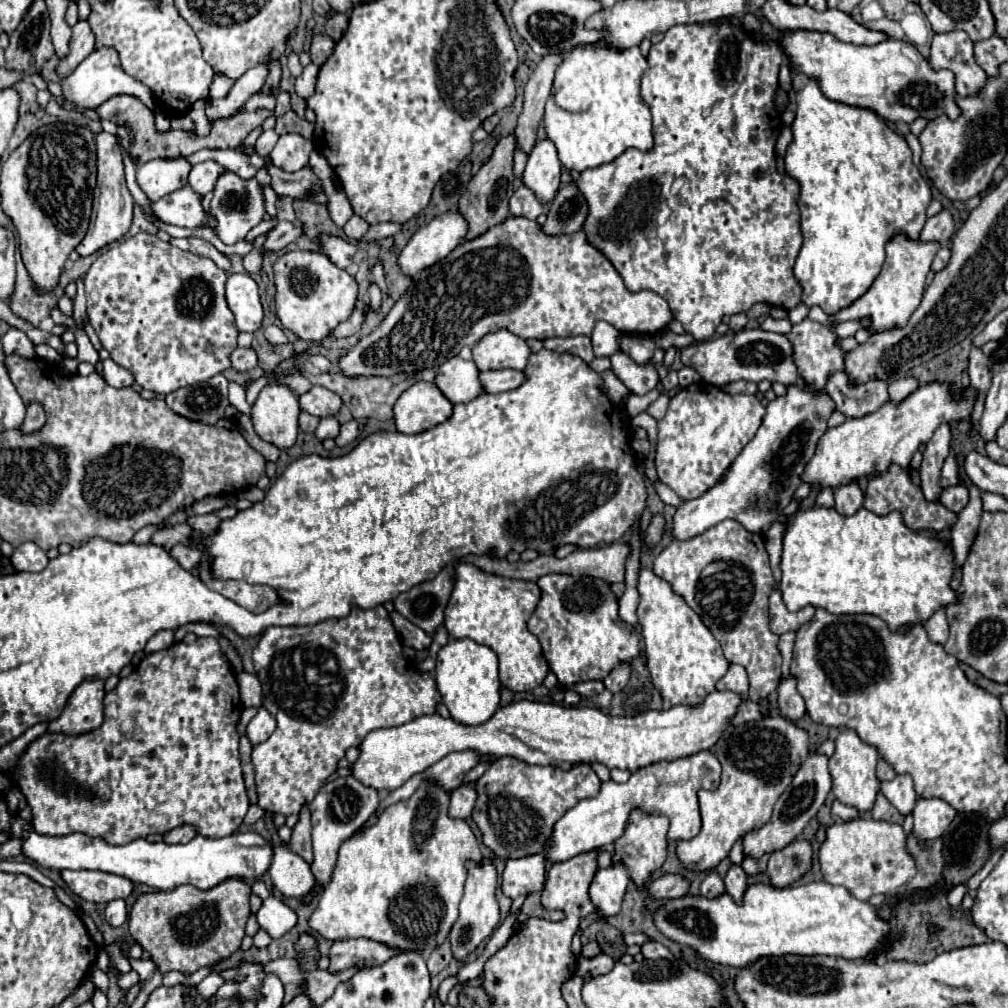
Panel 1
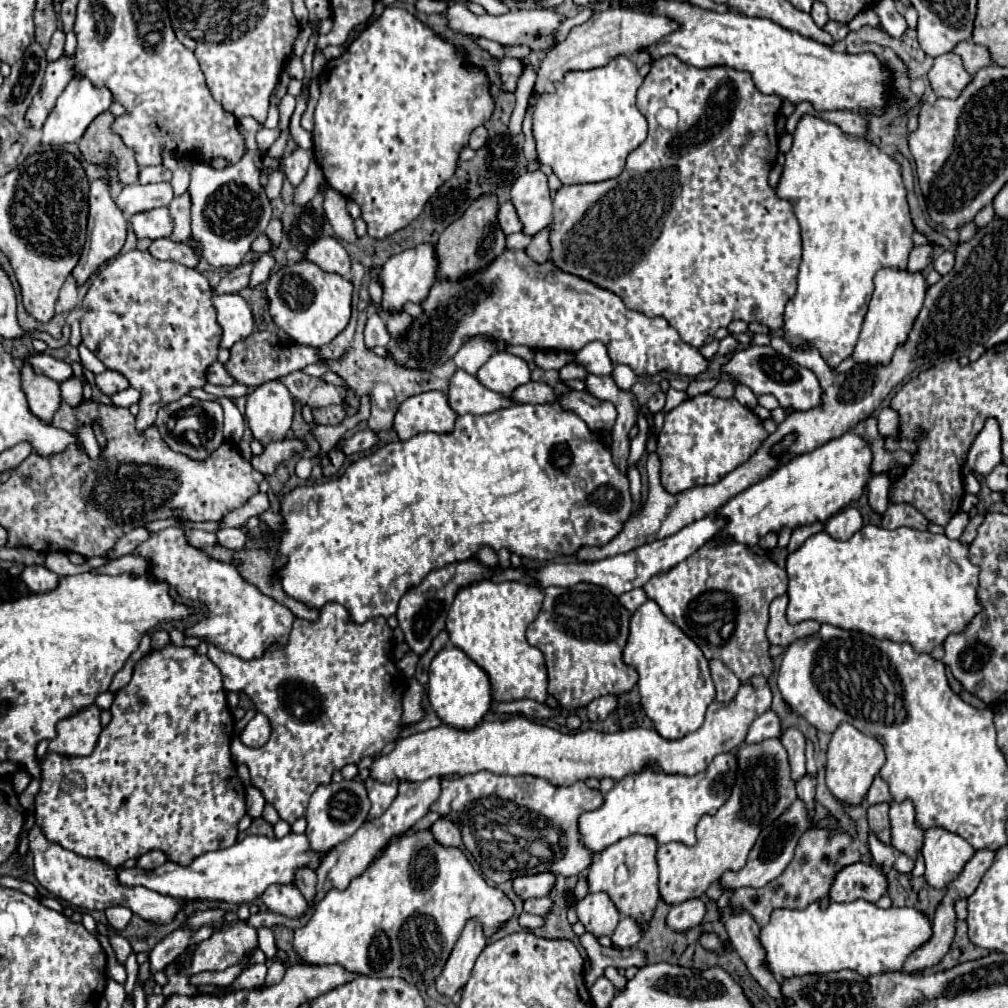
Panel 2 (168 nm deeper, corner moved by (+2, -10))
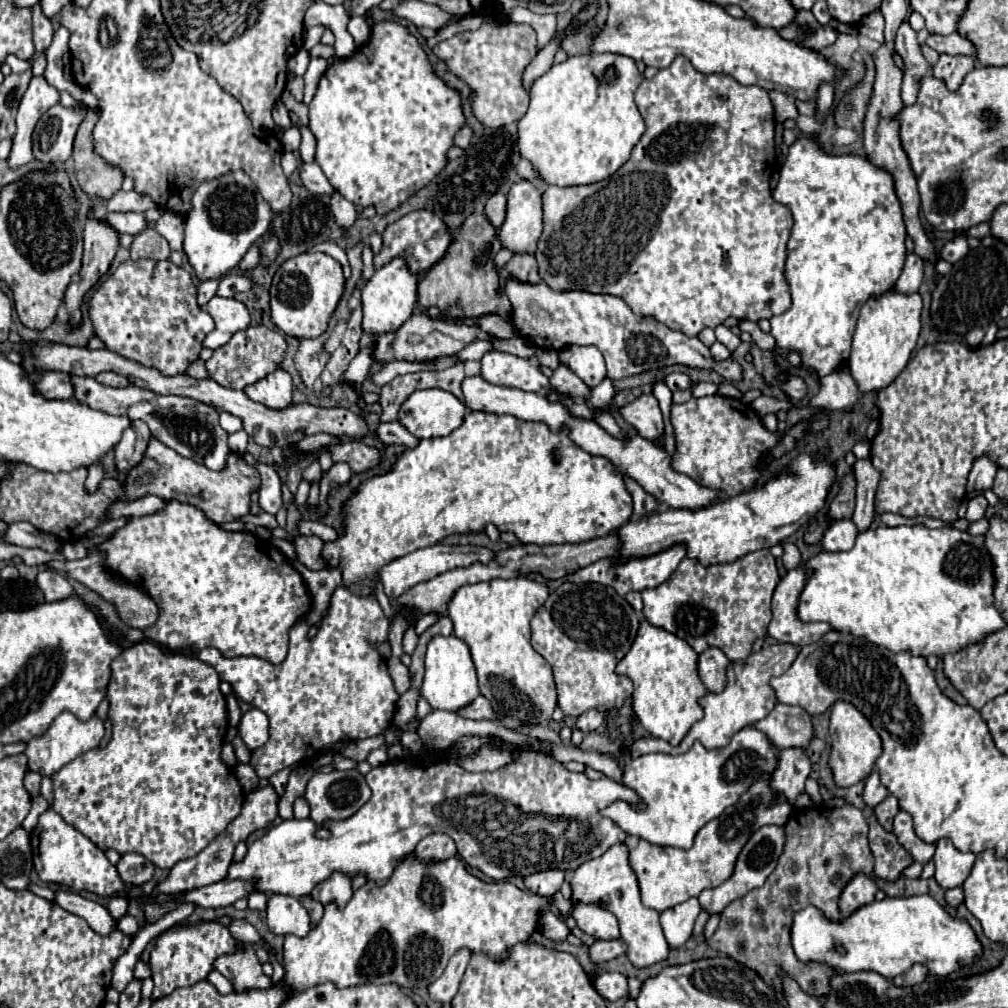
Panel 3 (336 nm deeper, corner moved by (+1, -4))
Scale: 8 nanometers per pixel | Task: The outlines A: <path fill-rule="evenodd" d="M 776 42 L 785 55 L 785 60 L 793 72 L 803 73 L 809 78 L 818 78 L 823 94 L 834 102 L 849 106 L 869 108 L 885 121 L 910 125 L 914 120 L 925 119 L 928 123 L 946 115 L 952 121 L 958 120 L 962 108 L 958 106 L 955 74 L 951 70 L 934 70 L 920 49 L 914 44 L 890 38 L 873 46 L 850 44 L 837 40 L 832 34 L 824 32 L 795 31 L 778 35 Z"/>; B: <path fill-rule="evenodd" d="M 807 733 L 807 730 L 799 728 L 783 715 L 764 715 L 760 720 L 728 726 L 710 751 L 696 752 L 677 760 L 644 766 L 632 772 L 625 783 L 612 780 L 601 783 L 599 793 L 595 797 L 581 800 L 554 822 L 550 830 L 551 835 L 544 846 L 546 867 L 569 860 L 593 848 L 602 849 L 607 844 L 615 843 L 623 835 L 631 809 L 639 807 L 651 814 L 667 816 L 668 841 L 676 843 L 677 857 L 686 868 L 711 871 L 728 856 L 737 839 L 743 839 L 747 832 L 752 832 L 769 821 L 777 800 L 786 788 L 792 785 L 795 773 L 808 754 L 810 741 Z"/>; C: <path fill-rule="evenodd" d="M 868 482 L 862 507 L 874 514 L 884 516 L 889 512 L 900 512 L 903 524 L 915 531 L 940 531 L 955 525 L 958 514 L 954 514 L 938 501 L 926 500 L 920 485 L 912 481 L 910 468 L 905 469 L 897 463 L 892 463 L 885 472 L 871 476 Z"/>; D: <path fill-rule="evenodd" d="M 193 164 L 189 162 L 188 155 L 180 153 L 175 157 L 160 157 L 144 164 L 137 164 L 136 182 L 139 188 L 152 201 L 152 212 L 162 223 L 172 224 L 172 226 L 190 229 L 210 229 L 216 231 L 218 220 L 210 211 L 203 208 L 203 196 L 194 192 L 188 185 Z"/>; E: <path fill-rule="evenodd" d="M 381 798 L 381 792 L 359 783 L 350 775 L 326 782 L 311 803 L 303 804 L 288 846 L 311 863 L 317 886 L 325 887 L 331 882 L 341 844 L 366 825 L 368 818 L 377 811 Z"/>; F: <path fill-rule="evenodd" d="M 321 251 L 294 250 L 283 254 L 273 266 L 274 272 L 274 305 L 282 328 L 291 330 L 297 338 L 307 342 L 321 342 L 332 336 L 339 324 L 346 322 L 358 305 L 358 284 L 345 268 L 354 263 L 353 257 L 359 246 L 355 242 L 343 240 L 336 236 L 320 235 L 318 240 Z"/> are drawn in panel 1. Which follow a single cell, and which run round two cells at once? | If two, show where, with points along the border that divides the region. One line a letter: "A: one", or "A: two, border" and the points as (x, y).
A: one
B: two, border (710, 751), (721, 768), (718, 784), (697, 791), (700, 830), (693, 837), (676, 843)
C: one
D: two, border (187, 185), (164, 195), (153, 203)
E: two, border (308, 803), (313, 855), (311, 863)
F: two, border (319, 251), (332, 261), (344, 269)

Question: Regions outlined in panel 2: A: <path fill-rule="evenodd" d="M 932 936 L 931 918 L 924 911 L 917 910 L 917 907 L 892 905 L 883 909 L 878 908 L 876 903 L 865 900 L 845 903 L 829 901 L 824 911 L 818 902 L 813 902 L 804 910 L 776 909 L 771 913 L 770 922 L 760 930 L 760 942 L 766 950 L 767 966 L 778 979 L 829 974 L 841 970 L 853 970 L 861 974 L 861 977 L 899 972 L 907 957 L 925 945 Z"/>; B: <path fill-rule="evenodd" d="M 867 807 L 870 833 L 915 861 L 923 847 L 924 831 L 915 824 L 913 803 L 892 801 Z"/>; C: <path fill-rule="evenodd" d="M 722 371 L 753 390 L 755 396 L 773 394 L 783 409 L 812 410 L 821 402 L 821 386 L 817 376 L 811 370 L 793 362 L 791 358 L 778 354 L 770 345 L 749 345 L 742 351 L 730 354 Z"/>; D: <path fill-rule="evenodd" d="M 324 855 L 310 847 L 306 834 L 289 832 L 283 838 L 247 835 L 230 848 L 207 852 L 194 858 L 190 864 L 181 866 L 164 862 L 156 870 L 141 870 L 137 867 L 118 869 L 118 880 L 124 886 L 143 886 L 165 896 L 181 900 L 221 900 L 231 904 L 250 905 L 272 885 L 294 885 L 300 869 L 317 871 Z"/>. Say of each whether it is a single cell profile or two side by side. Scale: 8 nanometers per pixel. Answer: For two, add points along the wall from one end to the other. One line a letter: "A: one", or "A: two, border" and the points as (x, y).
A: one
B: two, border (890, 803), (888, 811), (890, 844)
C: one
D: one

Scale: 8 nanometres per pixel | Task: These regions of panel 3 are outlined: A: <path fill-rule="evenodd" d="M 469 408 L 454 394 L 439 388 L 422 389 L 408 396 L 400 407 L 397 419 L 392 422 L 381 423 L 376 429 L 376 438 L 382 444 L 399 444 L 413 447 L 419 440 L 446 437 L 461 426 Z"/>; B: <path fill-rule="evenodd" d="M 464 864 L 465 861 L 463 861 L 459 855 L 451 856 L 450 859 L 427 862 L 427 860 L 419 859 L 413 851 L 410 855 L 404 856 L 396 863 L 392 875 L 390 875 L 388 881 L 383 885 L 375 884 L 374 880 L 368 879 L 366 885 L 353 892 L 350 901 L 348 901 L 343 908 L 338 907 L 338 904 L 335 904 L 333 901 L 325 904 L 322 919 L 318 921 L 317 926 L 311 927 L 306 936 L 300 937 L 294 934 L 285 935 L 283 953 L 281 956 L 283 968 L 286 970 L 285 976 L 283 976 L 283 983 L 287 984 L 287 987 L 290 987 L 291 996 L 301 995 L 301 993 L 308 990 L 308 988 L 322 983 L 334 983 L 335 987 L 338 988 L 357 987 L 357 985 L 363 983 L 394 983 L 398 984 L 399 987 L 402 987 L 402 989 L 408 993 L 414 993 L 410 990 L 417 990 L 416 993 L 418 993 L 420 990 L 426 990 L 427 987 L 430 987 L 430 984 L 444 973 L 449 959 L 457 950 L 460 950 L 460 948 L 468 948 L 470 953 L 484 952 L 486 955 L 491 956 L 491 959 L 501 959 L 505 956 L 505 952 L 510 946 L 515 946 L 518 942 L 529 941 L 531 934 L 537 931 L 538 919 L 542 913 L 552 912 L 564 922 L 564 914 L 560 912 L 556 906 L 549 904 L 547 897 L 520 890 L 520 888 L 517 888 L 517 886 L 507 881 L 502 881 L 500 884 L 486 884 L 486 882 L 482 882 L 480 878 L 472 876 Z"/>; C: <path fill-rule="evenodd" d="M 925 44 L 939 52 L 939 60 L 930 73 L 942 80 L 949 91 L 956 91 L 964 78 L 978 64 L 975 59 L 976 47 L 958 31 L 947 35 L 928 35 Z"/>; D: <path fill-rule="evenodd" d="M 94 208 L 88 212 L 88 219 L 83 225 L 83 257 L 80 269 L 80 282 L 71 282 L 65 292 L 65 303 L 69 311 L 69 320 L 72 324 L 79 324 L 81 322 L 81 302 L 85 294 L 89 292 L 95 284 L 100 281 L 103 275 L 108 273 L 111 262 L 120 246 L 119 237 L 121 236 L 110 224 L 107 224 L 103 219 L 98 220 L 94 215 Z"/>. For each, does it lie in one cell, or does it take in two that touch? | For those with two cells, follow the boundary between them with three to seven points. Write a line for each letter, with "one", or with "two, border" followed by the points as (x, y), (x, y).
A: two, border (397, 418), (408, 430), (419, 439)
B: one
C: two, border (939, 54), (942, 52), (965, 54), (974, 57)
D: one

